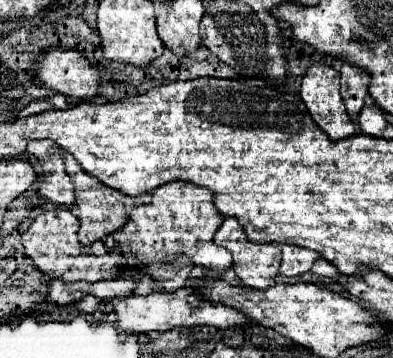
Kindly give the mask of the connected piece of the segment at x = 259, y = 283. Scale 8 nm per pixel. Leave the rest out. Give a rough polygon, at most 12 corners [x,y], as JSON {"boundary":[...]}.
{"boundary":[[233,217],[213,241],[233,253],[233,271],[249,289],[267,289],[281,247],[251,243]]}

